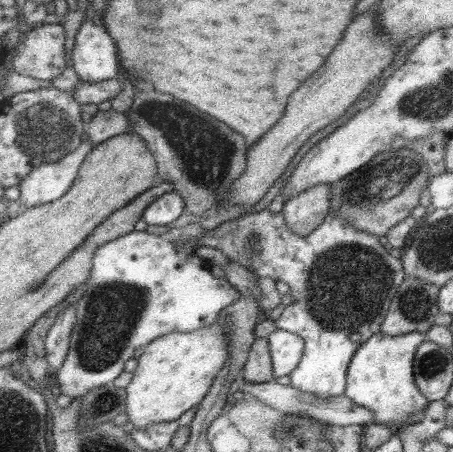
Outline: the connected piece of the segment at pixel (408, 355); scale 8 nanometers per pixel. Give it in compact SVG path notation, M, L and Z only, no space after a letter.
M381 331L371 336L366 342L363 342L357 348L351 358L351 362L347 365L346 370L346 387L343 394L350 398L355 404L371 410L371 418L374 423L385 424L385 426L398 427L399 423L405 425L403 420L407 420L407 416L421 412L428 405L428 400L417 390L414 383L414 374L412 363L417 346L426 339L425 333L417 331L407 332L401 336L385 336Z

